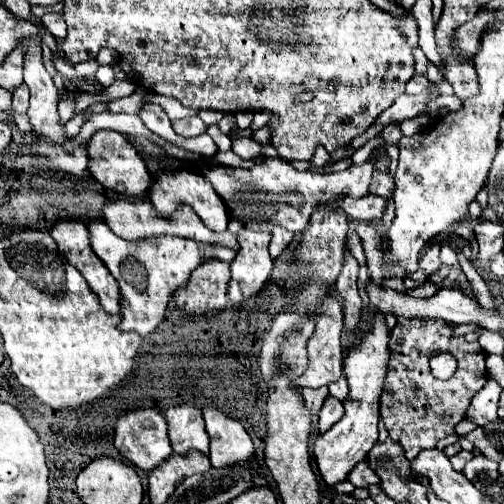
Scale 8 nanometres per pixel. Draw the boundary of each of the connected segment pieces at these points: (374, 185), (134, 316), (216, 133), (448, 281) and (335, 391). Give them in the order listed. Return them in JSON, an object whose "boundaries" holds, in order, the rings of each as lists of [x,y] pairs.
{"boundaries":[[[[374,171],[372,181],[370,183],[370,193],[380,195],[384,199],[390,199],[394,193],[394,177],[392,173],[386,171]]],[[[90,221],[92,249],[108,267],[112,277],[118,281],[122,291],[122,331],[136,331],[140,337],[150,335],[164,321],[166,307],[174,295],[174,291],[182,289],[190,279],[190,273],[202,265],[202,261],[226,261],[230,263],[236,253],[222,245],[206,245],[192,239],[182,237],[160,237],[160,239],[144,239],[144,241],[124,241],[112,233],[112,229],[100,221]]],[[[212,125],[207,129],[207,133],[211,136],[214,143],[216,143],[218,150],[226,152],[231,150],[232,141],[228,135],[223,134],[218,125]]],[[[442,265],[438,269],[438,273],[432,273],[430,283],[436,285],[438,291],[442,289],[456,289],[460,293],[464,293],[466,297],[474,299],[476,301],[476,295],[474,295],[474,289],[472,289],[472,283],[468,281],[468,277],[464,275],[464,271],[460,267],[448,267],[448,265]]],[[[340,377],[338,381],[330,383],[328,389],[330,389],[330,395],[338,397],[340,401],[344,401],[348,397],[348,381],[346,381],[346,377]]]]}

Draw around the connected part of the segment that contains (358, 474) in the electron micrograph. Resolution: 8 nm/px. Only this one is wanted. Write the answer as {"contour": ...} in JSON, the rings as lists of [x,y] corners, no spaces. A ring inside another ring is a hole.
{"contour":[[[362,463],[362,465],[356,465],[350,475],[348,475],[348,481],[354,485],[354,487],[366,487],[370,485],[368,483],[368,477],[372,477],[372,469],[368,467],[368,463]]]}

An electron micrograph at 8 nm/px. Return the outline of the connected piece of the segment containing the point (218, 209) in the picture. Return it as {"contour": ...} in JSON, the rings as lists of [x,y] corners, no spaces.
{"contour":[[[164,171],[162,175],[154,177],[154,185],[150,187],[150,201],[152,201],[154,209],[160,215],[170,217],[170,213],[178,211],[182,205],[190,205],[194,209],[194,213],[204,221],[204,225],[210,231],[222,233],[222,231],[228,229],[230,217],[228,217],[228,213],[224,209],[222,199],[216,195],[210,181],[204,175],[196,173],[196,171]]]}

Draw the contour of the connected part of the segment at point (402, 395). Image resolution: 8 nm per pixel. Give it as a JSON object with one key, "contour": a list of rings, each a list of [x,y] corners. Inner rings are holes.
{"contour":[[[396,317],[396,325],[390,331],[390,365],[388,365],[388,375],[384,381],[384,393],[380,397],[380,417],[390,433],[392,441],[398,441],[402,445],[404,455],[408,459],[416,457],[422,449],[432,449],[436,443],[454,433],[454,427],[464,419],[466,409],[470,405],[470,399],[474,393],[478,393],[484,383],[488,381],[488,371],[486,371],[486,353],[480,347],[480,343],[468,343],[464,337],[454,335],[454,323],[444,321],[444,319],[434,319],[434,317]],[[440,353],[450,353],[458,361],[456,373],[448,381],[440,381],[430,373],[430,357],[440,355]]]}

